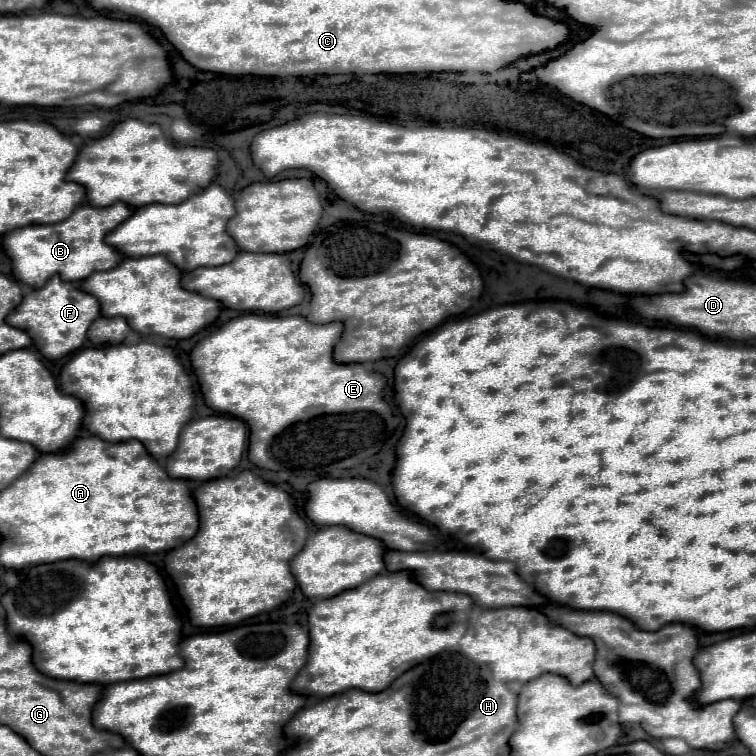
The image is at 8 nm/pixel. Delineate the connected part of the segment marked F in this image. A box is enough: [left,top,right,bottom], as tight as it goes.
[6,275,100,359]

